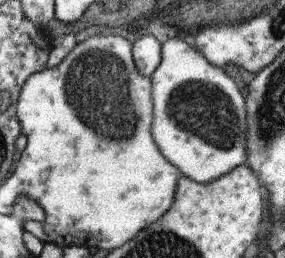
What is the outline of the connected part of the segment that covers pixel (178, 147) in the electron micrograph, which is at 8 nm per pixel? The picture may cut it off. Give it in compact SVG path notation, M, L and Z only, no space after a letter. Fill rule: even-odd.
M170 38L160 46L158 67L151 73L152 121L150 135L161 156L181 175L203 184L243 165L246 157L245 100L235 82L219 67L212 65L199 51L189 47L181 38Z

